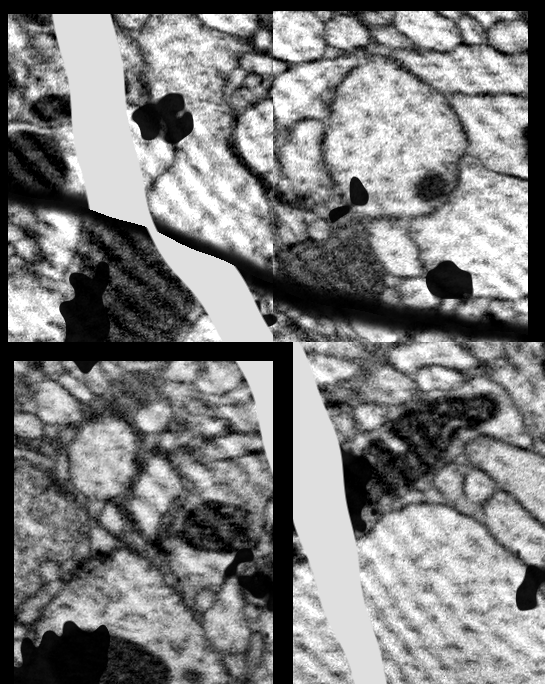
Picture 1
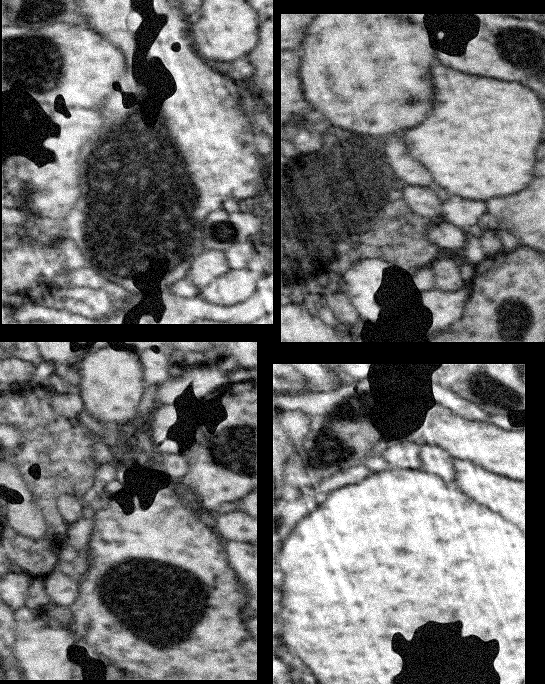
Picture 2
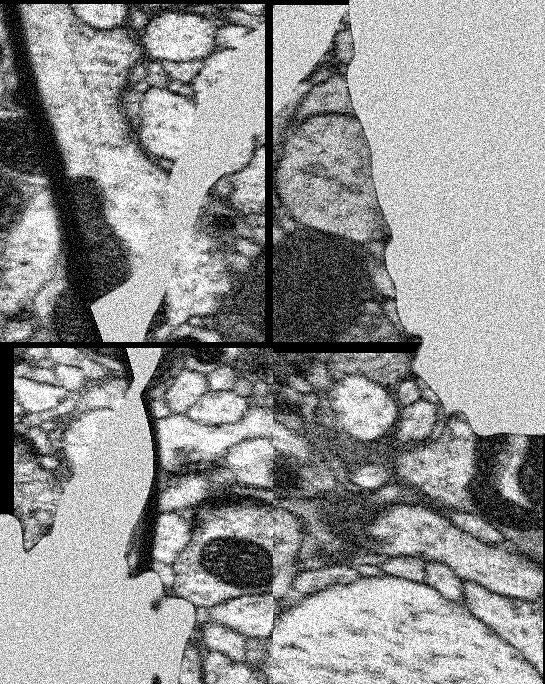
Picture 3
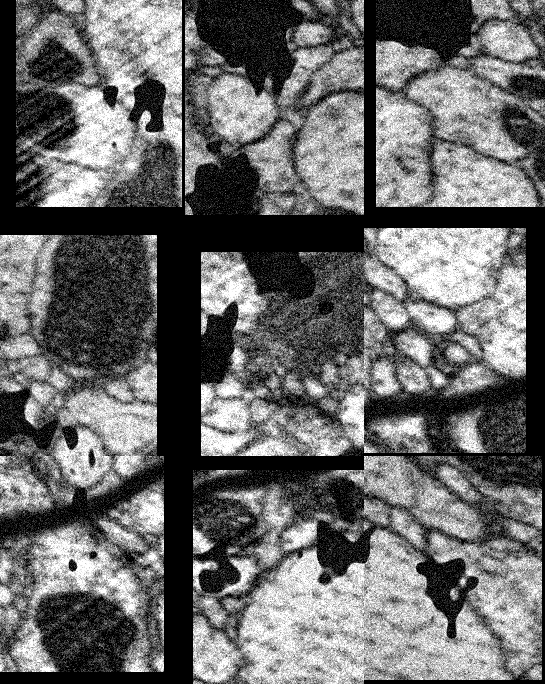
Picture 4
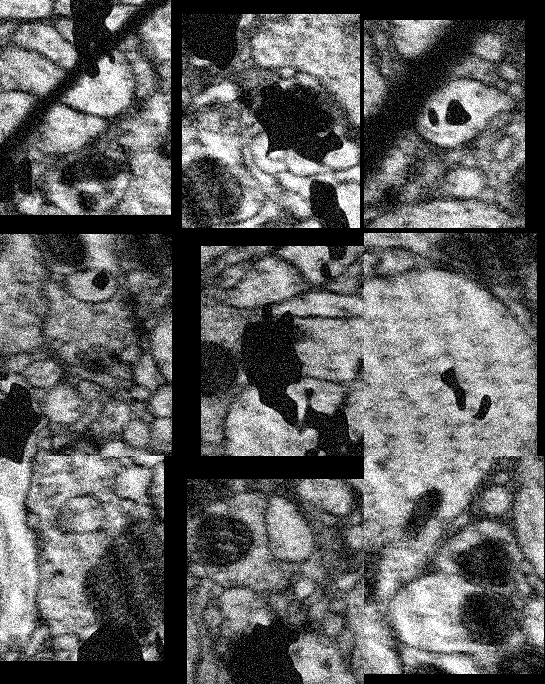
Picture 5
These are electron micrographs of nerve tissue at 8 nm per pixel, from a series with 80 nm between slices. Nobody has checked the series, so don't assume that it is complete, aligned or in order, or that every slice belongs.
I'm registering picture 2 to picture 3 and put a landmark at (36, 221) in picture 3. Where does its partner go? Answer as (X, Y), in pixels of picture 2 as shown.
(52, 143)

